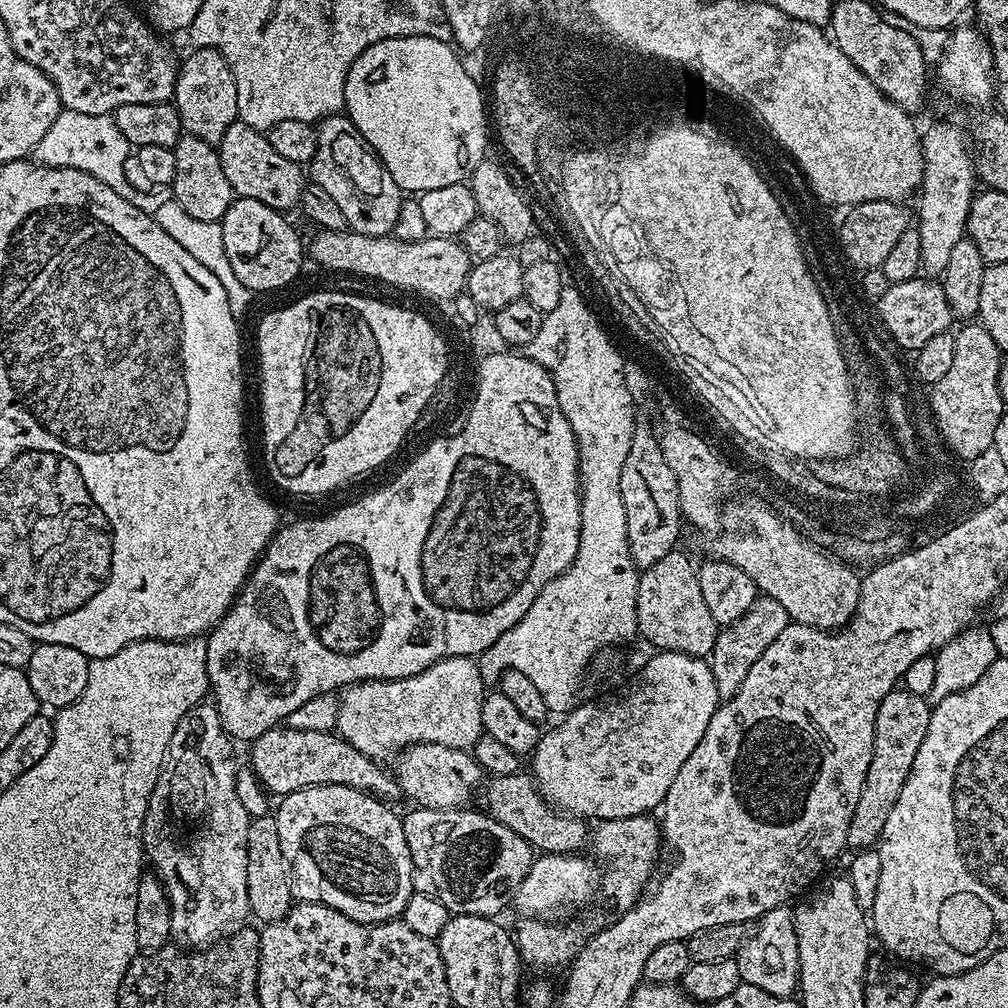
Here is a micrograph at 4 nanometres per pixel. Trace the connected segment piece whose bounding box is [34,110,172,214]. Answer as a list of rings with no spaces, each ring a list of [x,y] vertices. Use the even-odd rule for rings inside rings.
[[[61,110],[58,118],[54,118],[54,126],[46,130],[42,142],[38,142],[34,153],[34,160],[45,168],[73,168],[89,172],[94,178],[106,182],[110,190],[122,194],[126,202],[138,206],[138,210],[155,214],[162,202],[172,199],[171,187],[159,190],[141,190],[135,188],[128,177],[128,158],[130,145],[128,140],[118,130],[115,119],[111,115],[78,114]]]

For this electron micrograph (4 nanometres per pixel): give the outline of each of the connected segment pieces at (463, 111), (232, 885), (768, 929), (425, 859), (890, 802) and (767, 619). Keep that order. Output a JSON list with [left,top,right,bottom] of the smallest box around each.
[[344,36,490,194],[144,702,249,950],[735,907,800,997],[406,806,534,918],[847,690,932,850],[710,594,790,701]]

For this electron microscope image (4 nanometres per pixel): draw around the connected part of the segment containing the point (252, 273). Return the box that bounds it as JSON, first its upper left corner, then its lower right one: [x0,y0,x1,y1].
[219,196,306,294]

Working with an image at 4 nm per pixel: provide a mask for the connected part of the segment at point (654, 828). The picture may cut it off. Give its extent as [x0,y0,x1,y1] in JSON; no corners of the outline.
[591,814,662,910]

